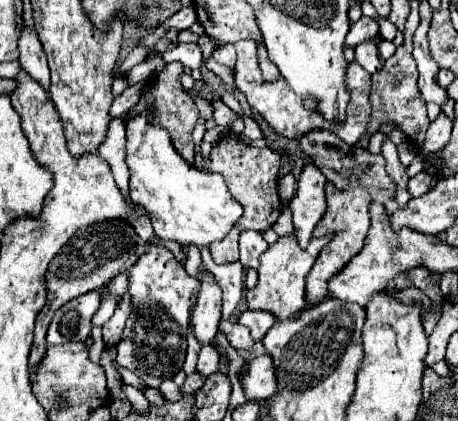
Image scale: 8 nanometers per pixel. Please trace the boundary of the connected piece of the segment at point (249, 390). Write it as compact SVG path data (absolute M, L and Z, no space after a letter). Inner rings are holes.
M260 355L246 365L246 373L242 375L242 389L246 399L266 399L276 391L274 365L270 355Z

